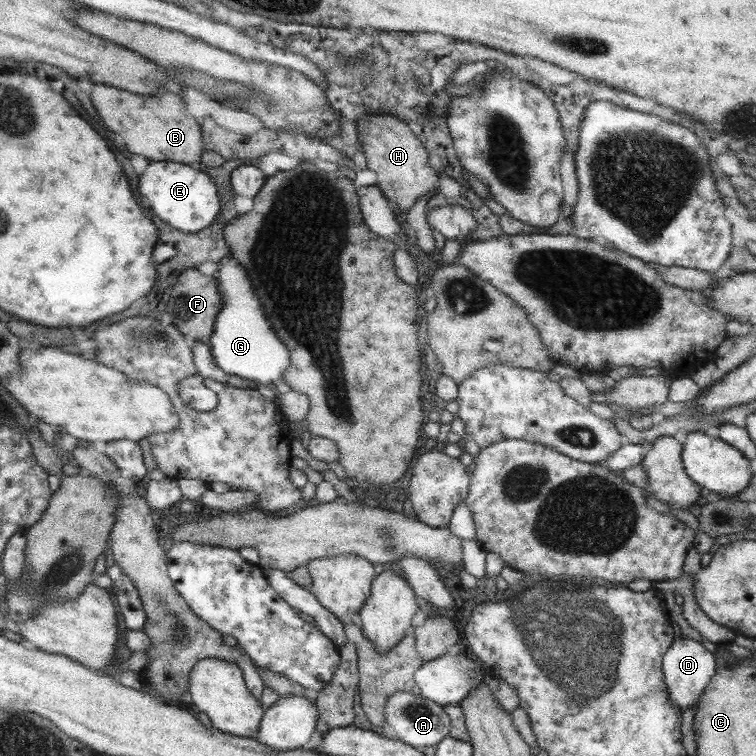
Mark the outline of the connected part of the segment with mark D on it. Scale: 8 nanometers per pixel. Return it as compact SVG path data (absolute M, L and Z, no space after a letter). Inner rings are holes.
M688 637L678 638L664 656L664 672L666 686L670 692L670 702L678 706L680 712L695 706L704 693L706 684L710 682L716 672L714 653L708 652L700 641L688 640Z

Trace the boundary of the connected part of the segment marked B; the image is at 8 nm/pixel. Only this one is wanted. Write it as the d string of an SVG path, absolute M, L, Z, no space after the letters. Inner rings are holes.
M92 86L90 98L96 104L96 110L104 120L104 124L112 132L124 138L128 152L142 154L154 162L172 160L172 162L188 162L190 165L200 164L200 156L205 147L200 136L200 126L186 112L186 104L180 96L164 90L158 98L154 96L142 98L124 90L118 92L116 88L110 86ZM152 116L154 116L154 126L152 126Z

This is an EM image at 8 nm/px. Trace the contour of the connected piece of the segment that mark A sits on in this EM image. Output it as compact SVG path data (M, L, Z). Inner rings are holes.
M396 692L386 701L386 728L387 733L394 734L398 741L422 750L427 746L438 745L451 732L451 721L443 706L409 692Z

